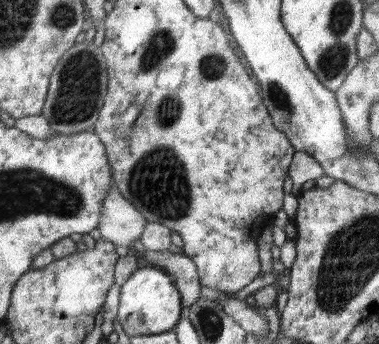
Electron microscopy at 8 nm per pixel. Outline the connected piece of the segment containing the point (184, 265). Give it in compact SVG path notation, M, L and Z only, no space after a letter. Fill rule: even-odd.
M143 250L145 259L150 264L159 266L174 282L181 296L181 305L187 308L201 296L198 272L195 262L182 253L169 250L162 252Z

